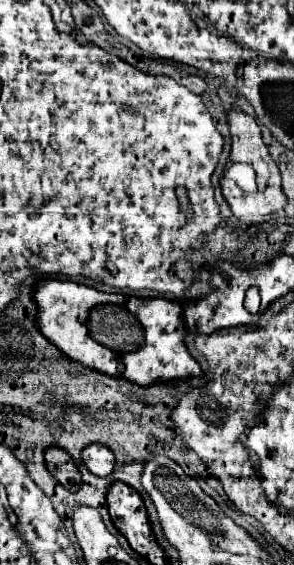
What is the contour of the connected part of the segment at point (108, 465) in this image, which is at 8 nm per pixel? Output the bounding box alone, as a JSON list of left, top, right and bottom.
[83,443,115,477]

